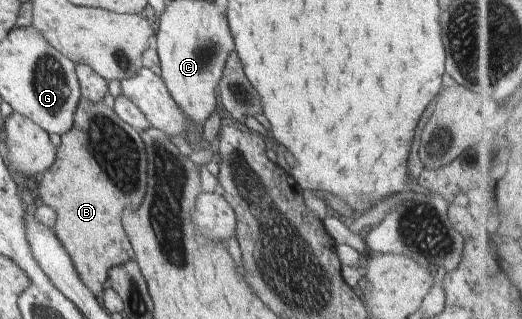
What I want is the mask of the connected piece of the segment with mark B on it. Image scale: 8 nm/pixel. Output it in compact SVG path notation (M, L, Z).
M82 97L73 116L72 130L61 134L54 164L46 170L38 185L39 203L50 206L56 212L54 230L62 246L70 255L80 280L101 299L108 268L120 266L132 259L134 249L122 226L124 210L138 210L146 192L146 147L140 133L128 126L114 110L104 102L90 102Z

